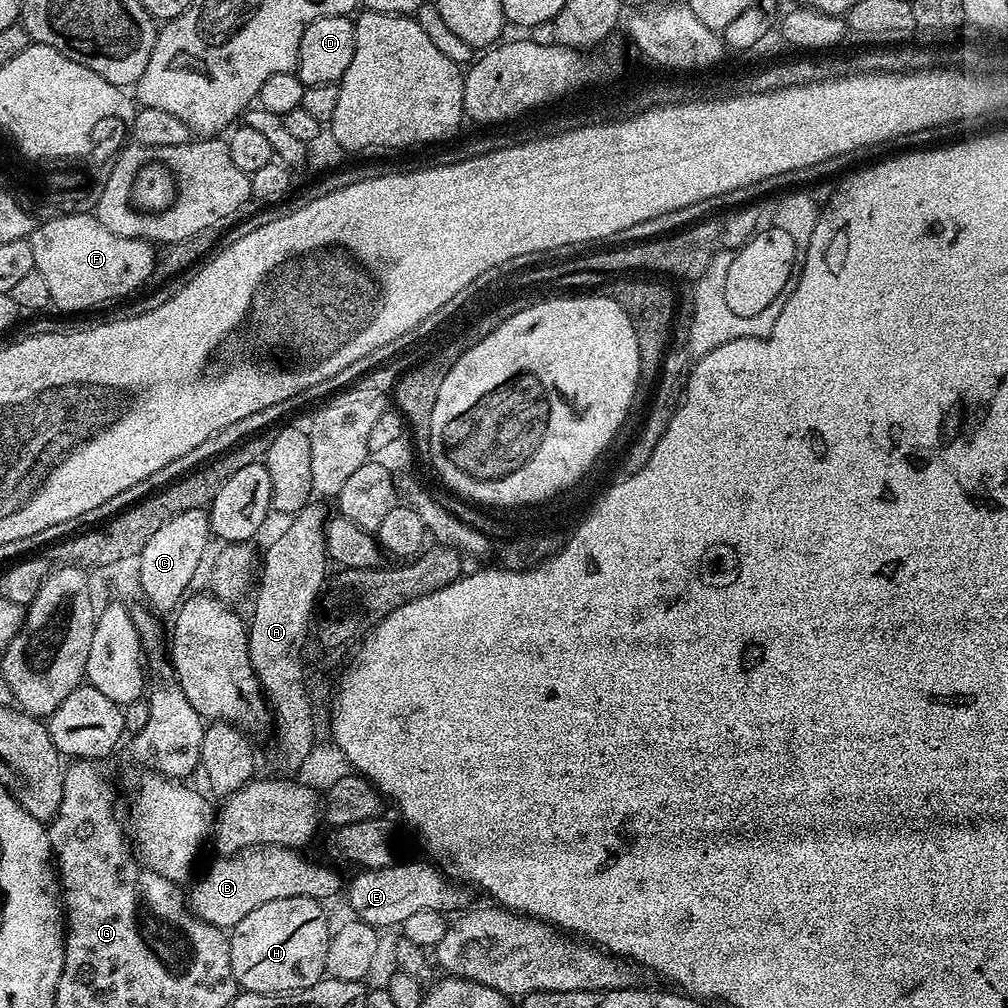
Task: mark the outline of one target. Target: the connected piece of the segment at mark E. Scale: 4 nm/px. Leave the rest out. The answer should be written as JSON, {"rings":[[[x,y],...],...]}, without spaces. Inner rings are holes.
{"rings":[[[393,862],[385,868],[357,871],[355,873],[357,876],[349,884],[347,881],[346,896],[348,892],[348,904],[352,907],[351,915],[355,919],[366,922],[371,928],[377,923],[383,925],[390,922],[400,926],[406,918],[410,918],[410,914],[415,914],[423,908],[451,914],[455,908],[465,907],[463,906],[465,889],[459,883],[449,882],[439,868],[428,862],[400,863]]]}

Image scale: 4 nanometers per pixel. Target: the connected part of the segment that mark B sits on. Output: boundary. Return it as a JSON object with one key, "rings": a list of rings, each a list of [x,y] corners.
{"rings":[[[255,844],[252,848],[244,848],[240,852],[235,852],[233,856],[216,858],[216,861],[201,874],[195,877],[196,885],[190,892],[190,907],[195,912],[199,920],[205,920],[208,924],[213,924],[215,928],[231,930],[235,928],[246,914],[251,914],[253,910],[258,910],[266,902],[278,902],[278,898],[290,898],[291,896],[301,896],[311,900],[328,902],[331,896],[341,895],[342,880],[340,876],[331,868],[333,865],[319,864],[316,860],[311,860],[308,856],[303,856],[303,851],[295,848],[288,848],[284,844]]]}

